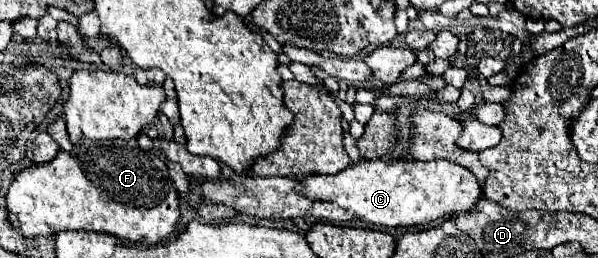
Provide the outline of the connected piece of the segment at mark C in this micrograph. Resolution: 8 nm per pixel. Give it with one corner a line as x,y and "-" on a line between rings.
361,159
359,163
351,163
349,169
343,169
337,175
317,175
317,177
305,177
301,179
301,193
305,193
311,199
319,201
331,201
345,209
351,209
357,213
361,221
377,223
381,227
411,227
411,225
427,225
431,221
437,221
445,215
453,217
457,213
473,211
477,201
483,197
483,187
477,181
473,173
463,169
461,165
449,163
449,161
383,161
383,159

